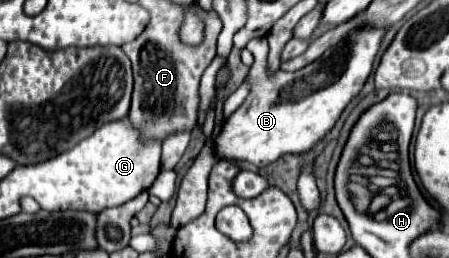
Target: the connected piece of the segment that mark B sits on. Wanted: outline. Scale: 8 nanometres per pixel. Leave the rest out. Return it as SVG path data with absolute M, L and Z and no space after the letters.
M357 26L335 46L325 50L323 58L299 72L277 72L273 78L267 76L267 38L249 40L247 50L255 56L249 70L253 88L215 138L219 158L247 160L255 166L267 166L283 154L303 154L311 150L335 126L347 104L365 86L387 30L389 26Z

